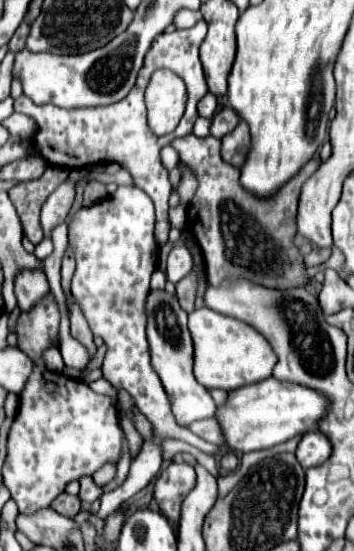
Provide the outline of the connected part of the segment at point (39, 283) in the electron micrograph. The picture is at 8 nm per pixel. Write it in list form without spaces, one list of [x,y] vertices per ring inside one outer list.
[[[22,272],[20,278],[16,276],[16,298],[22,312],[34,308],[48,294],[50,286],[44,272]]]

